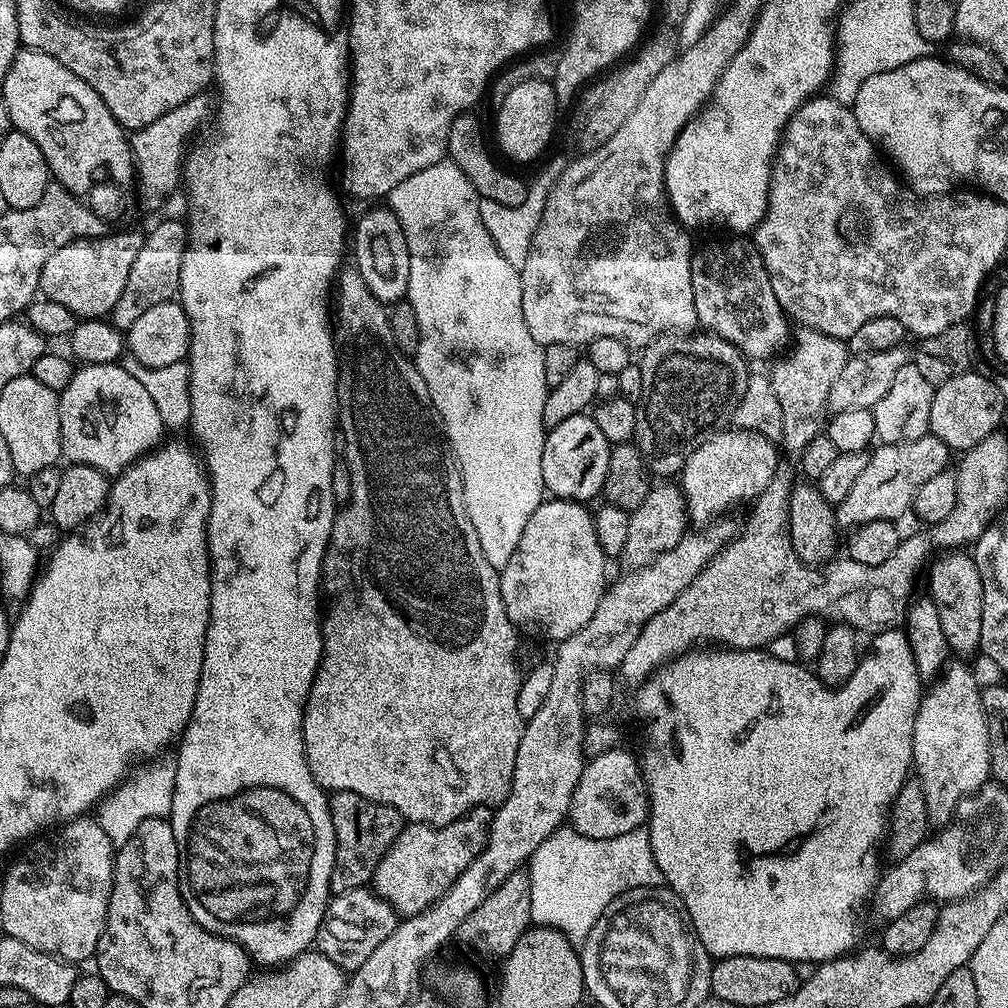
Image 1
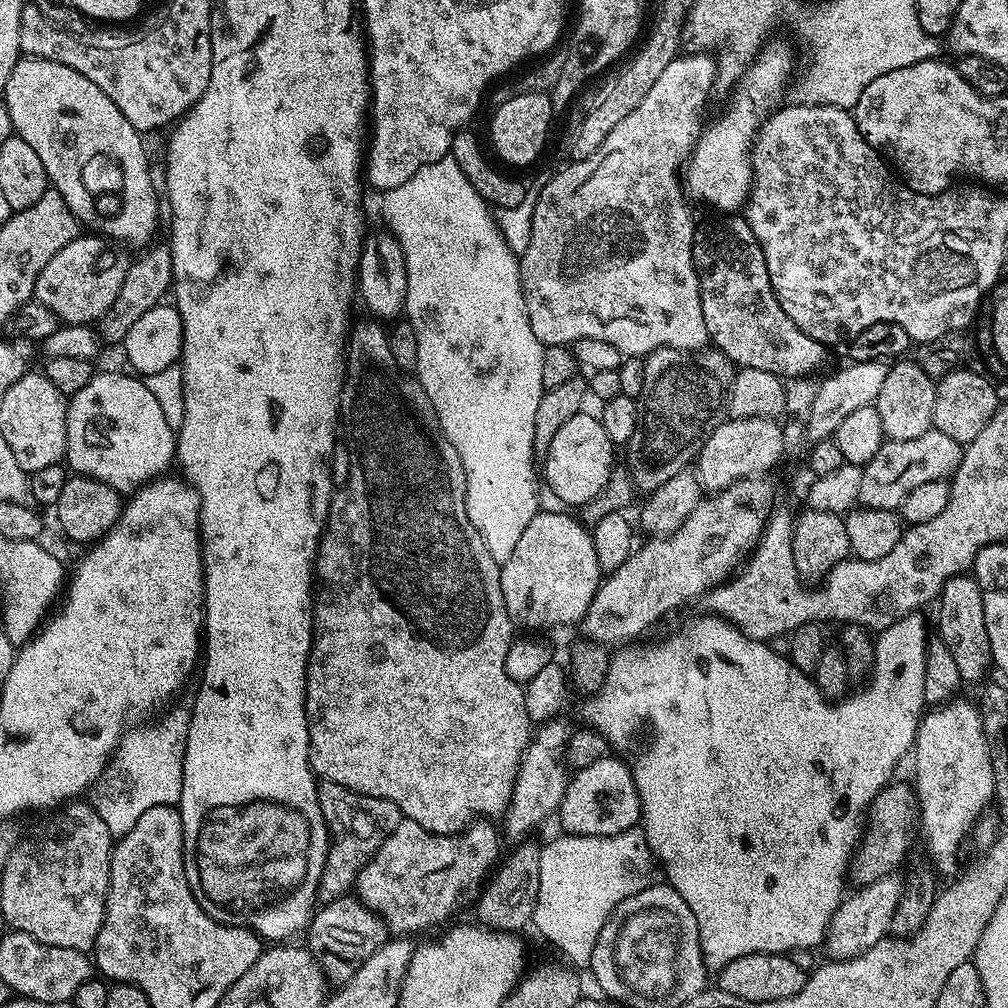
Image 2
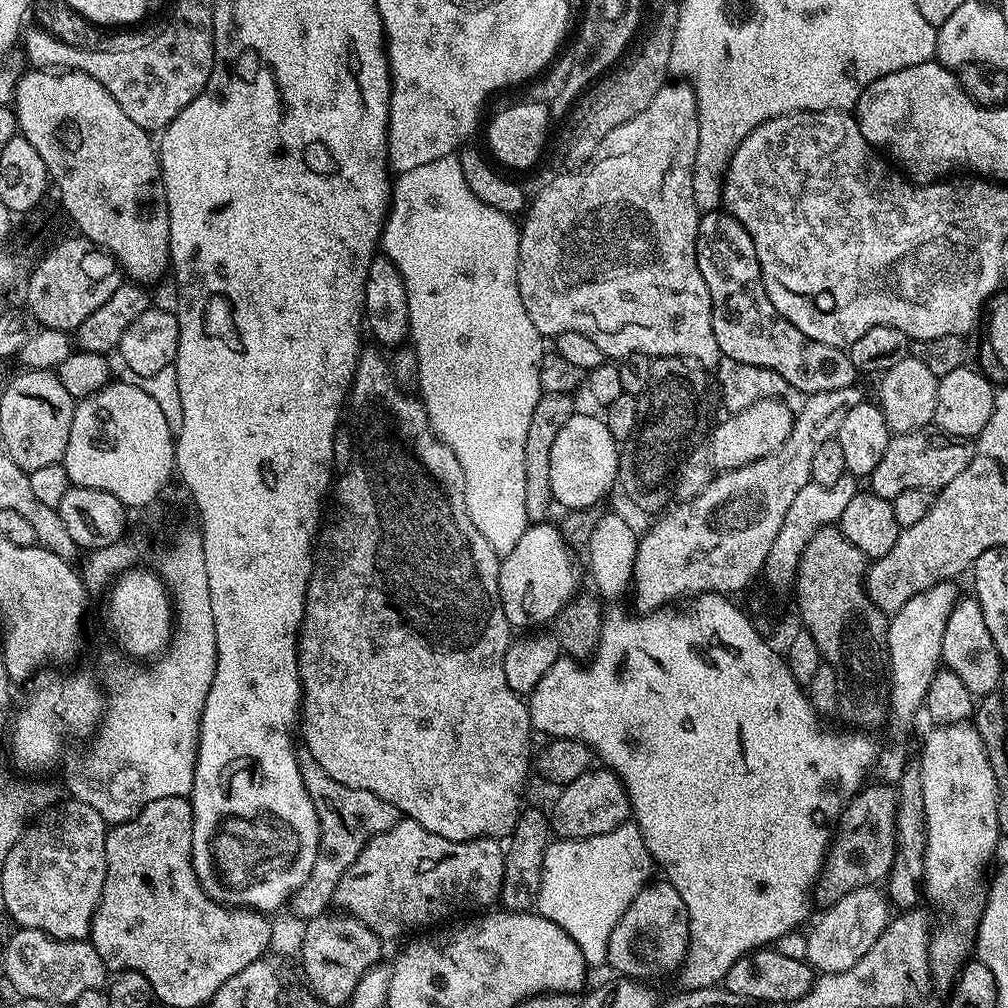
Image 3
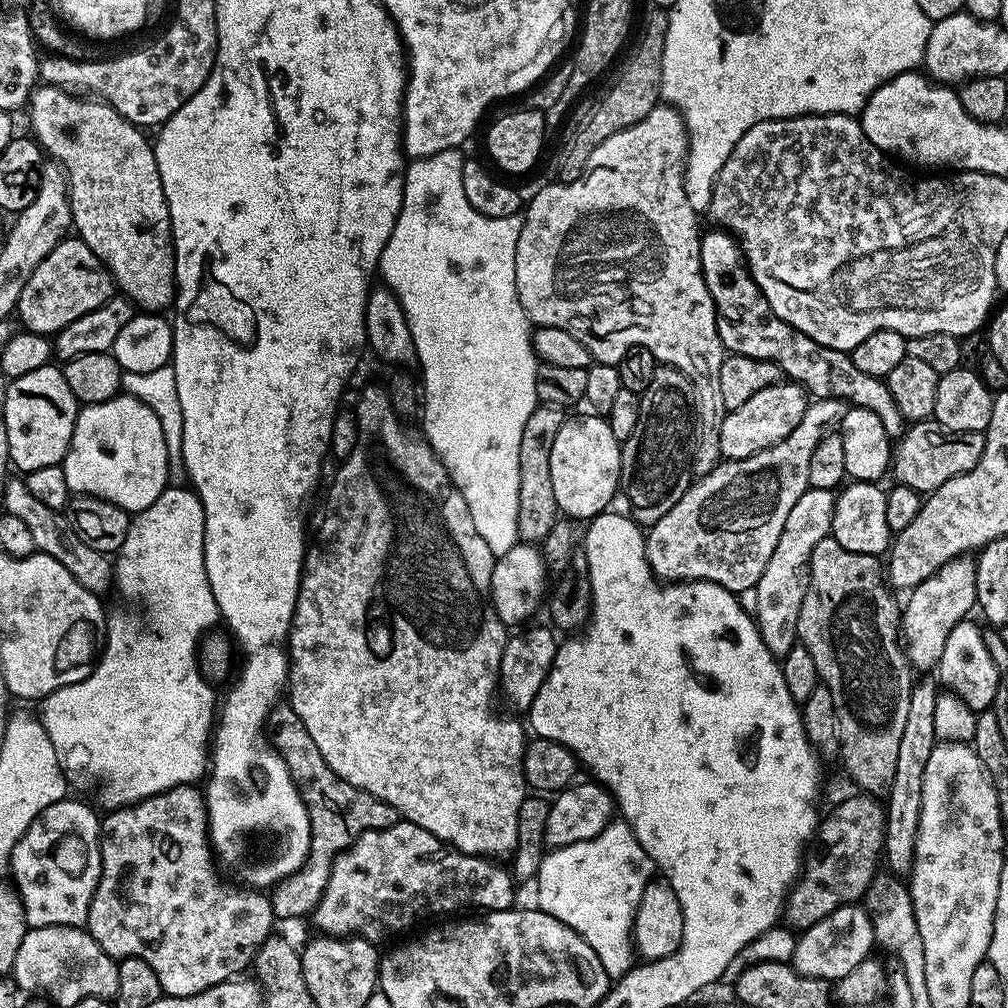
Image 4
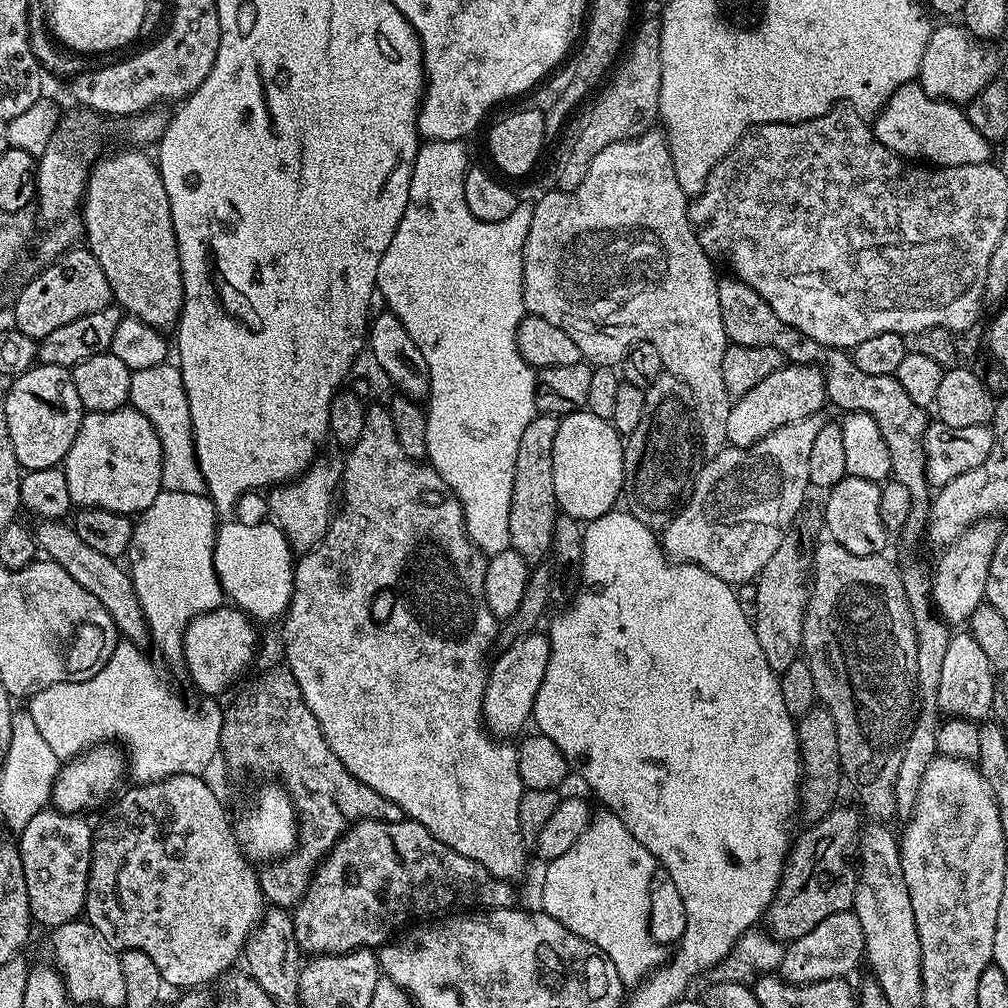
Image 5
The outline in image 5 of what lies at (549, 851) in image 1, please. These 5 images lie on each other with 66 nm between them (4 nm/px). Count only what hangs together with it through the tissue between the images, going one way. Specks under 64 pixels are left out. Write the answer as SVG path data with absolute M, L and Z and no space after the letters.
M613 812L601 813L593 815L582 838L566 854L547 861L540 900L547 916L590 942L614 962L625 986L635 986L666 960L665 945L657 944L648 928L650 882L658 861Z

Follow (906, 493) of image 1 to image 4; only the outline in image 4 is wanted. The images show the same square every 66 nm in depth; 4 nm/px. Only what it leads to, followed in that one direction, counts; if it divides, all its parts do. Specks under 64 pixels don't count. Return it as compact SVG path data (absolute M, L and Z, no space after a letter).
M934 418L915 421L899 437L894 448L890 476L895 483L905 484L921 494L938 490L942 482L950 482L958 474L966 474L982 458L983 432L945 432Z

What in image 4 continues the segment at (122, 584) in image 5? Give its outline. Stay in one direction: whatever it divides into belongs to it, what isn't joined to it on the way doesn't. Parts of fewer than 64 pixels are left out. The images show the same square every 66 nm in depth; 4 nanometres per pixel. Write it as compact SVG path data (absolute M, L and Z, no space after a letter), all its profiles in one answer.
M20 478L9 479L8 485L2 489L2 496L4 496L3 511L26 522L30 535L34 537L37 552L45 552L47 556L54 558L54 562L62 562L62 566L66 566L66 570L70 570L70 574L74 574L74 578L82 582L86 590L104 594L108 584L110 588L114 580L113 561L105 553L94 550L94 546L86 546L86 542L82 542L82 538L73 530L67 515L61 509L51 508L38 502L38 498L30 494L30 490Z

